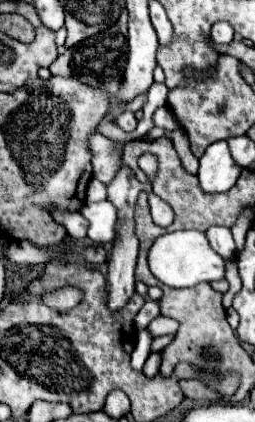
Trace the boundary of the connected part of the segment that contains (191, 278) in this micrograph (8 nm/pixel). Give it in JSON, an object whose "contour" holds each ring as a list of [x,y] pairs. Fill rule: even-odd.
{"contour":[[[174,231],[158,237],[148,253],[148,263],[152,275],[168,287],[194,287],[202,281],[210,283],[224,277],[224,259],[210,249],[208,239],[200,231]]]}

